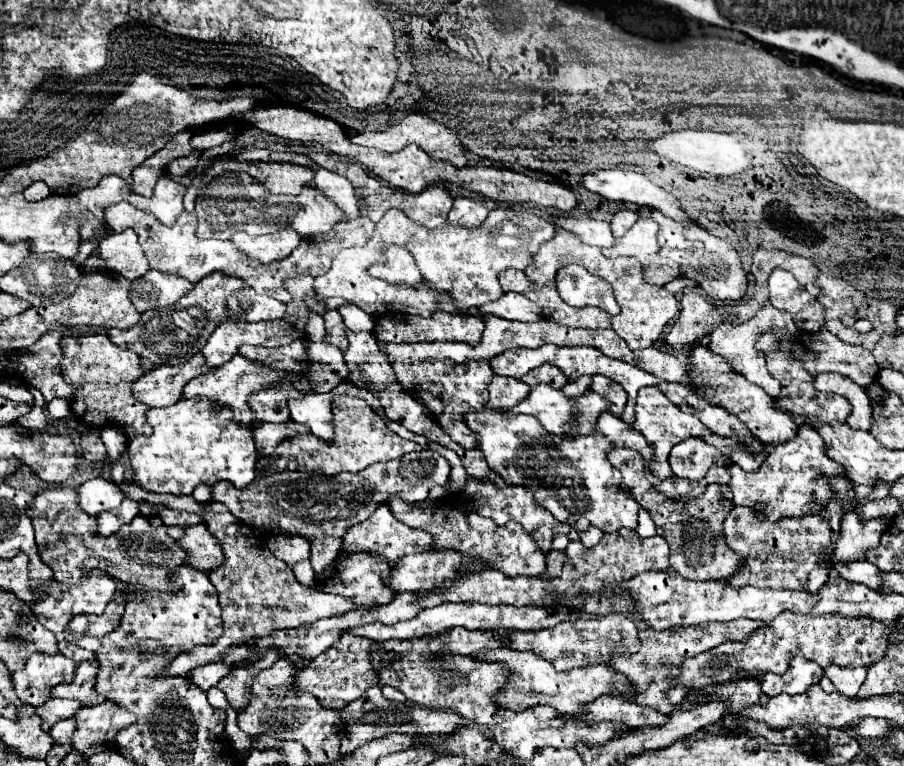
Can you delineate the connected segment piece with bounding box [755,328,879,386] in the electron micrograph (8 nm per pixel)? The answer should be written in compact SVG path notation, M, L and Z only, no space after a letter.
M821 328L817 334L801 332L801 334L795 334L795 338L787 338L787 334L767 332L767 334L761 334L761 338L755 342L755 348L759 352L763 352L763 354L769 354L773 350L787 352L791 358L799 358L803 362L803 368L809 374L813 374L813 376L817 376L821 372L841 372L843 376L849 376L859 386L871 384L877 378L877 374L879 374L879 366L873 360L873 356L871 356L869 350L845 344L837 336L833 336L831 332L827 332L825 328Z

